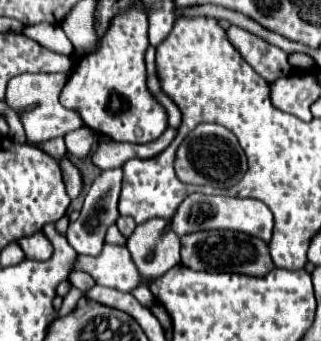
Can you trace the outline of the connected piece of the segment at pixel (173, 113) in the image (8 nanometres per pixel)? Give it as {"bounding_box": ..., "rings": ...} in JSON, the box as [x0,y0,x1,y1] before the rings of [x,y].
{"bounding_box":[153,91,181,127],"rings":[[[161,91],[161,93],[153,93],[155,95],[155,99],[159,99],[161,103],[163,103],[163,109],[167,111],[167,123],[169,123],[169,127],[179,127],[179,123],[181,123],[181,113],[179,113],[179,107],[171,101],[171,99],[167,99],[167,95]]]}

